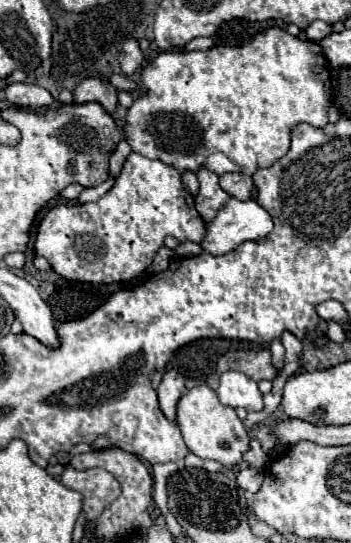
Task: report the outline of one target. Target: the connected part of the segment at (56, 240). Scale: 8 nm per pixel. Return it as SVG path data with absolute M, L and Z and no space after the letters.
M133 152L129 154L121 174L117 176L115 186L103 198L89 204L61 204L47 212L47 216L39 224L35 254L47 258L51 268L67 280L89 284L115 284L129 282L145 272L167 236L175 236L181 242L201 242L203 234L205 222L195 210L193 196L183 188L181 174L161 160L151 160L143 154Z

